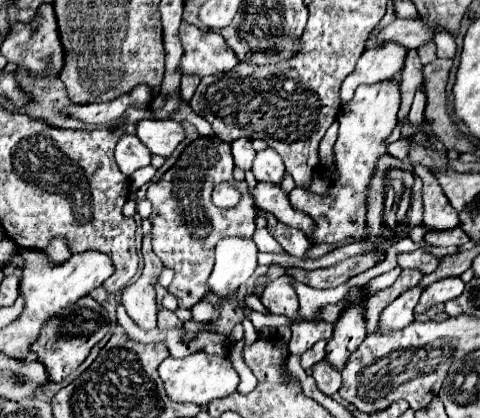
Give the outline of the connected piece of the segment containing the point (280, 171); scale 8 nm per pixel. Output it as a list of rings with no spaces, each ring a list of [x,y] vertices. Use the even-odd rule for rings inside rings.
[[[264,148],[264,150],[256,152],[252,172],[254,172],[256,180],[260,180],[260,182],[264,180],[264,182],[280,184],[286,170],[284,170],[284,162],[282,162],[282,158],[276,150],[274,148]]]

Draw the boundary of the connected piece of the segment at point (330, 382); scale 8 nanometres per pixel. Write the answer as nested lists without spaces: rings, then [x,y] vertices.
[[[324,358],[324,360],[326,360],[326,364],[316,362],[316,364],[312,366],[312,376],[314,376],[318,388],[320,388],[326,396],[332,396],[334,392],[338,392],[340,384],[342,384],[342,378],[340,378],[340,372],[330,364],[330,360],[328,360],[328,358]]]

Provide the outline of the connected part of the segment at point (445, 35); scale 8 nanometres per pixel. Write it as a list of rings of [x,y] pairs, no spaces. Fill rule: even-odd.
[[[442,30],[434,36],[434,42],[438,46],[438,56],[444,56],[444,58],[452,58],[454,52],[456,52],[456,42],[454,36],[448,32],[448,30]]]

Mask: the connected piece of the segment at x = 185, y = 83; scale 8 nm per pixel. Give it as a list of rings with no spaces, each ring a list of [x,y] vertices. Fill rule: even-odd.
[[[182,76],[182,86],[180,86],[180,90],[182,90],[182,96],[184,96],[186,102],[192,100],[198,84],[200,84],[200,78],[198,78],[198,76]]]

